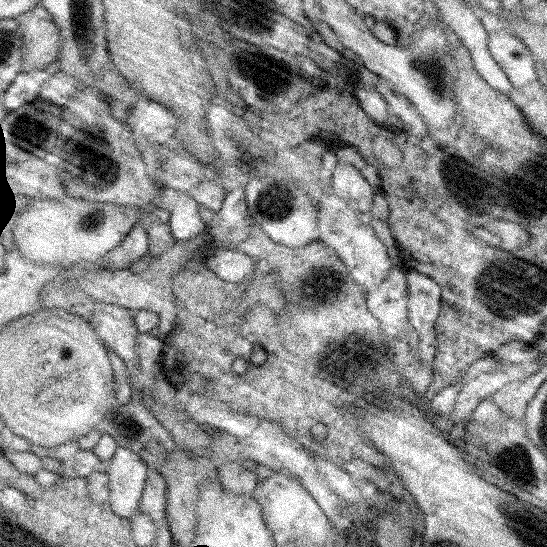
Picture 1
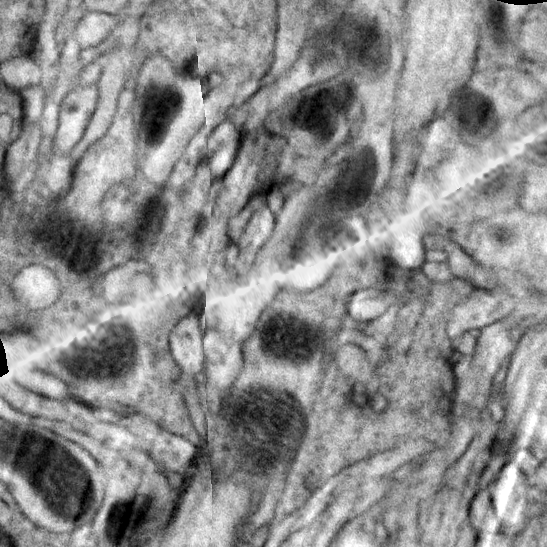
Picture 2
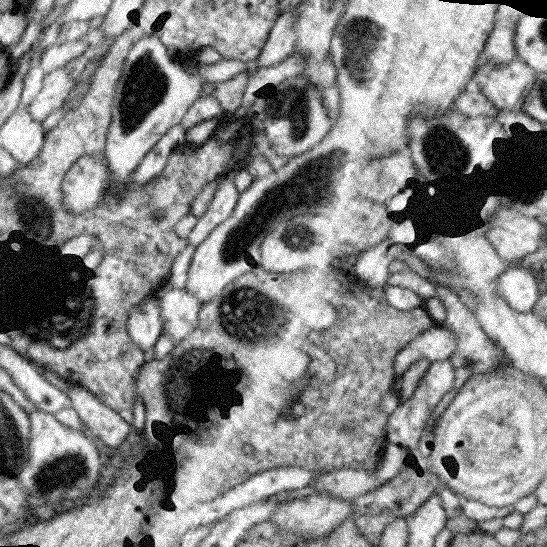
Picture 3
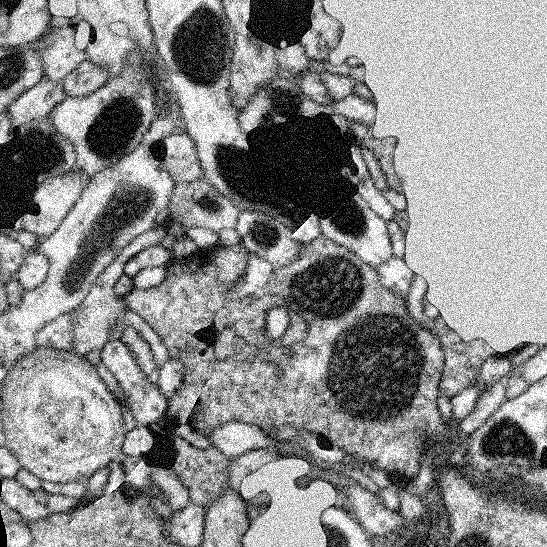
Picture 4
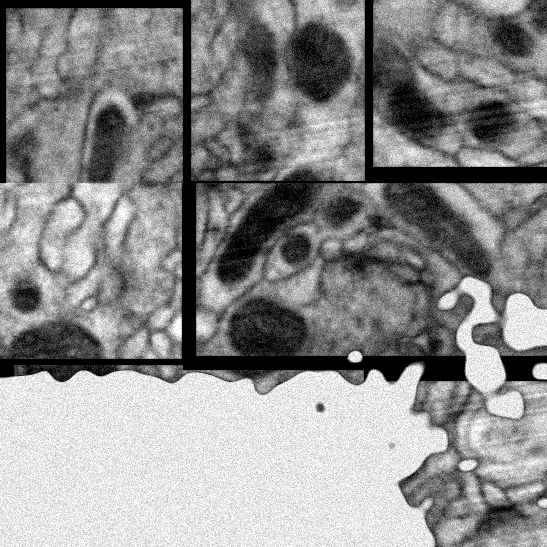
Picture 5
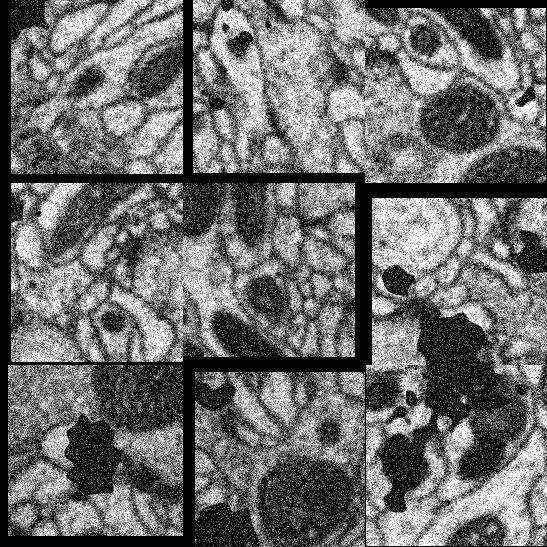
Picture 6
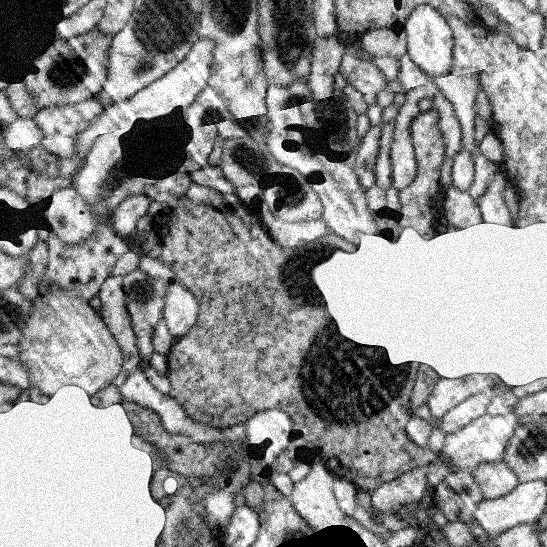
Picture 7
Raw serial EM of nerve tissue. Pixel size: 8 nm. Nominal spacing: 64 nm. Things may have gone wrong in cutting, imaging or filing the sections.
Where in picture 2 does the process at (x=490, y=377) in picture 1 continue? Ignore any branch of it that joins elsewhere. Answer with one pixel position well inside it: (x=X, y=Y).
(x=115, y=435)

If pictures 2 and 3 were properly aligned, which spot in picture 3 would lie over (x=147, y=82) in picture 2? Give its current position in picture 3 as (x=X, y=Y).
(x=136, y=64)

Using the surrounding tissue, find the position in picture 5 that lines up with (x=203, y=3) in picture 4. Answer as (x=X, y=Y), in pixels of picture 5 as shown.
(x=315, y=17)

